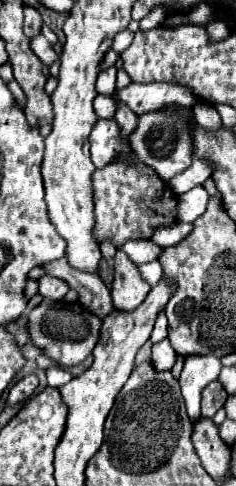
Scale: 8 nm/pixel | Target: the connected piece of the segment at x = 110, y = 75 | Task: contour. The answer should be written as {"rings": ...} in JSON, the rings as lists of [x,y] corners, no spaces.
{"rings":[[[115,66],[101,71],[97,77],[96,91],[99,94],[112,96],[116,91],[116,76],[117,69]]]}

